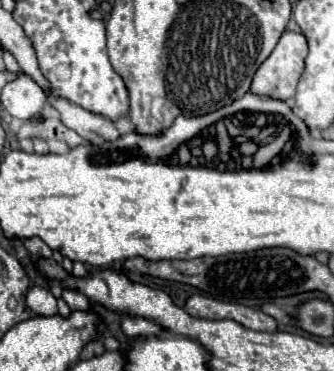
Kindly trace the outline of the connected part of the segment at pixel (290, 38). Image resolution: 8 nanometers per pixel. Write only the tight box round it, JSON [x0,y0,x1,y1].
[251,31,307,101]

